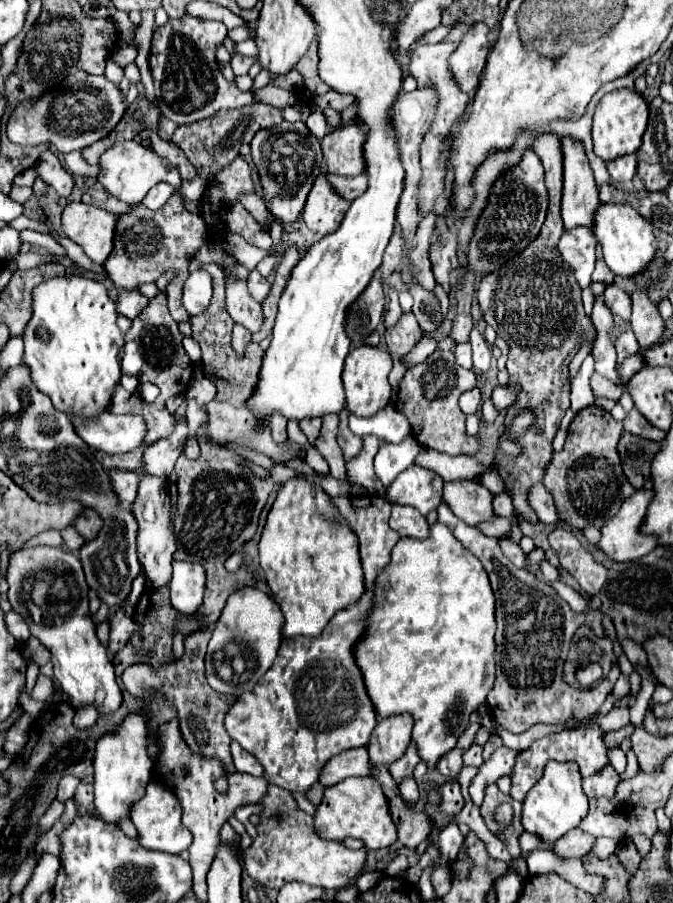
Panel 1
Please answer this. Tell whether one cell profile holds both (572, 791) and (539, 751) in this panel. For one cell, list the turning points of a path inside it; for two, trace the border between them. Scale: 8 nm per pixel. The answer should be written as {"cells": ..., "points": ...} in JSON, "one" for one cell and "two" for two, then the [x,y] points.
{"cells":"two","points":[[522,802],[525,800],[527,793],[535,786],[535,783],[541,779],[545,765],[550,760],[558,761],[558,763],[577,764],[582,778]]}

